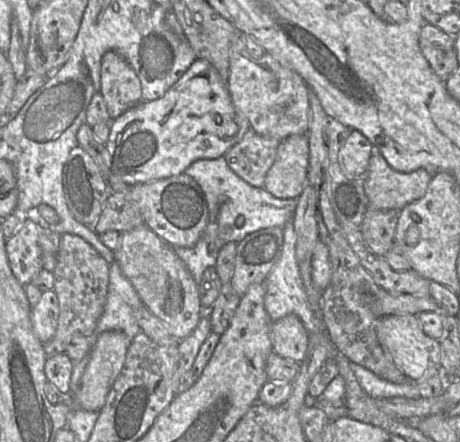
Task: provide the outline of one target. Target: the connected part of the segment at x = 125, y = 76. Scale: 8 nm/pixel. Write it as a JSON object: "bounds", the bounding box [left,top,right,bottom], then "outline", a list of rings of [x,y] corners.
{"bounds":[99,51,143,120],"outline":[[[108,51],[102,57],[99,93],[112,120],[143,102],[138,76],[115,51]]]}

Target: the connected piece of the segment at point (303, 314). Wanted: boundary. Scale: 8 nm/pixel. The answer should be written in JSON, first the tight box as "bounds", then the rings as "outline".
{"bounds":[264,220,317,334],"outline":[[[291,220],[283,225],[283,233],[284,243],[281,256],[265,280],[264,307],[272,321],[276,321],[289,314],[297,315],[310,334],[313,330],[317,330],[316,319],[309,306],[308,296],[300,276],[296,260],[296,234]]]}

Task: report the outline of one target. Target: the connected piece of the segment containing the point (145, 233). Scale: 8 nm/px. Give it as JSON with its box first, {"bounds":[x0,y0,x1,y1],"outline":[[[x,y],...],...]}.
{"bounds":[115,226,204,341],"outline":[[[147,226],[121,233],[115,259],[125,277],[131,282],[143,304],[180,341],[188,337],[198,326],[204,308],[201,304],[199,283],[195,281],[174,248]]]}

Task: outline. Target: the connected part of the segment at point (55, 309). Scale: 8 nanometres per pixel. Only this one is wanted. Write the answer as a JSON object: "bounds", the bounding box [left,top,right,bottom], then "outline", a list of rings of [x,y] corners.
{"bounds":[30,290,59,344],"outline":[[[53,290],[42,292],[39,302],[32,307],[30,319],[33,332],[42,344],[54,336],[59,316],[59,302]]]}

